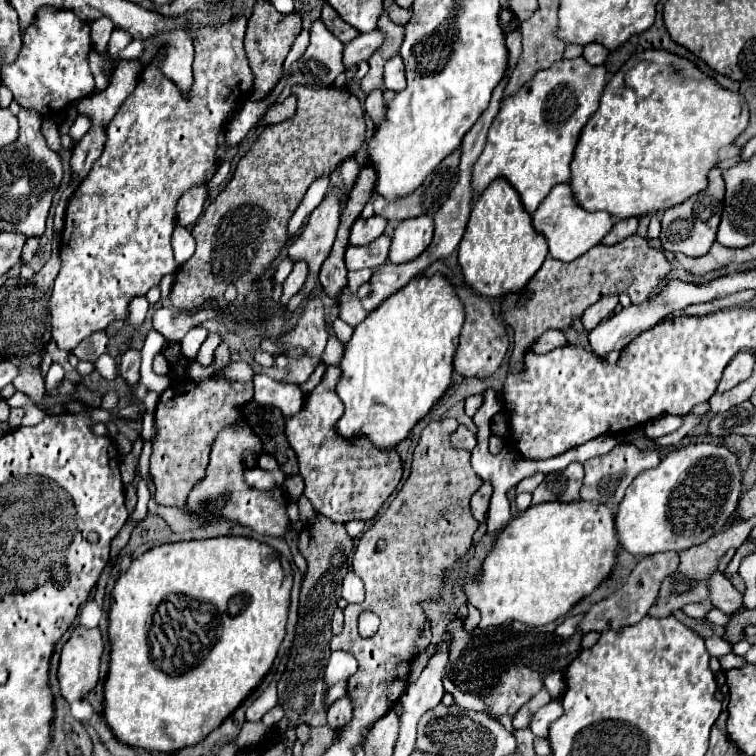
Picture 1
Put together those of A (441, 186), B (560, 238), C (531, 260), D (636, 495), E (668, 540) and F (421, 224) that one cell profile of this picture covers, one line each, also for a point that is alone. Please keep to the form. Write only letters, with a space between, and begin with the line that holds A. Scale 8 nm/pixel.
A
B
C
D E
F

